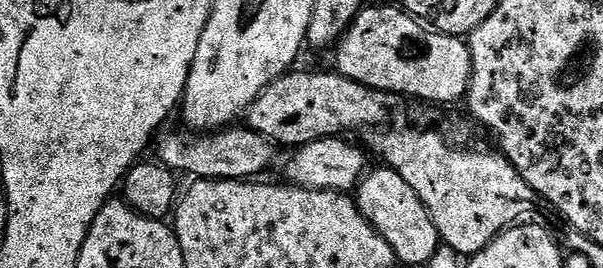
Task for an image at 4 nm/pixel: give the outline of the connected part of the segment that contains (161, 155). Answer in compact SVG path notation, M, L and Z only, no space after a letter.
M233 124L211 132L184 133L188 134L161 133L154 142L154 150L156 146L154 158L160 165L167 166L173 172L185 170L186 173L193 174L191 177L196 180L209 182L256 180L263 175L260 174L263 170L271 168L272 161L278 153L273 143L244 124Z

